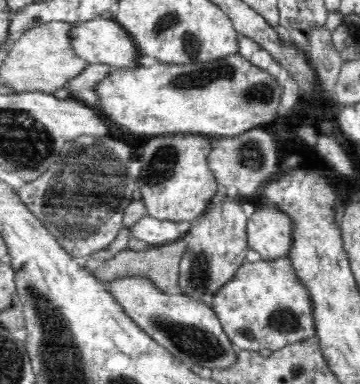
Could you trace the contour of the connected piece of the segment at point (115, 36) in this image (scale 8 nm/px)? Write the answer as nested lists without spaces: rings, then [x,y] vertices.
[[[100,16],[77,22],[73,28],[74,50],[89,64],[105,64],[113,69],[129,69],[139,60],[138,46],[116,19]]]

